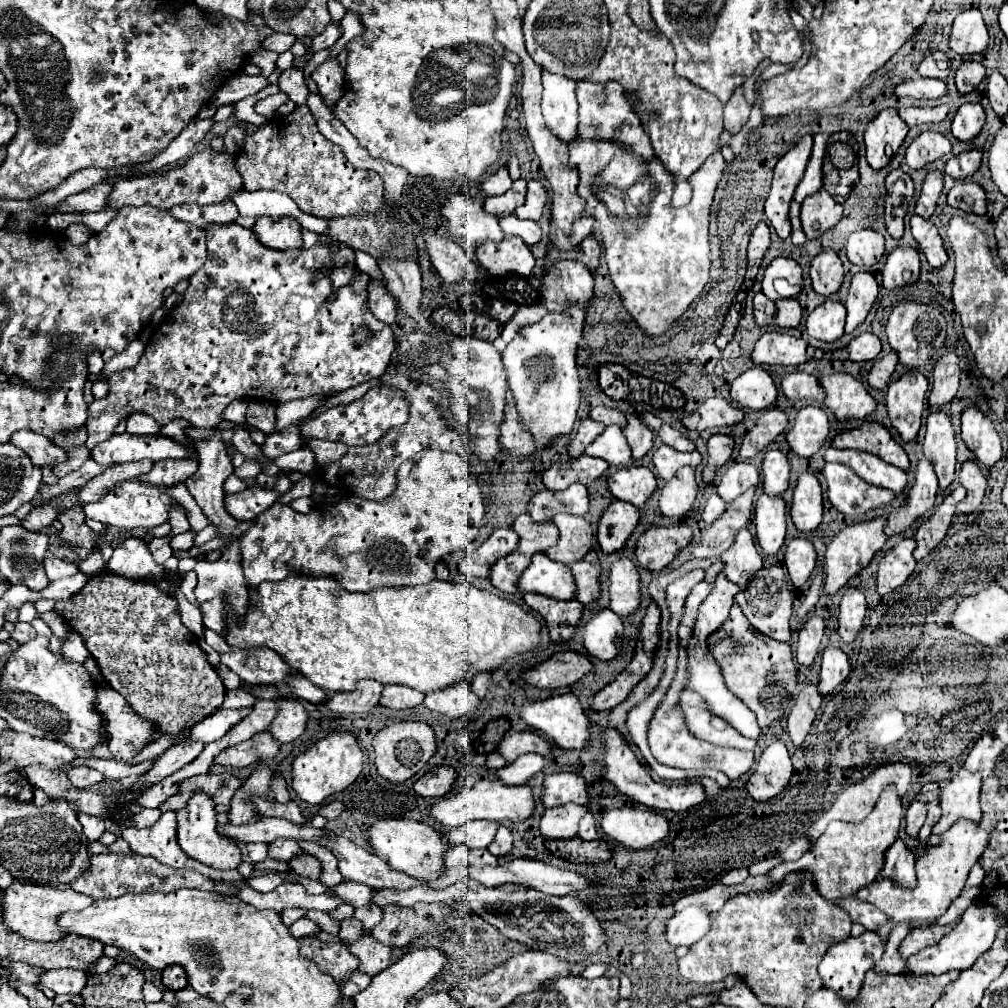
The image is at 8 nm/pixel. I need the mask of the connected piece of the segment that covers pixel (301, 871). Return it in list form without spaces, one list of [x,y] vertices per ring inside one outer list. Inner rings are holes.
[[[311,854],[297,856],[289,866],[293,868],[293,872],[297,872],[303,878],[319,878],[321,872],[321,862]]]

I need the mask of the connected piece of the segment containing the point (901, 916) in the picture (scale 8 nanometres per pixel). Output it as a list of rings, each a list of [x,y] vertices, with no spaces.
[[[957,820],[947,832],[941,834],[939,842],[929,846],[915,862],[917,868],[917,886],[915,888],[905,888],[901,884],[897,884],[891,878],[875,878],[867,888],[869,888],[869,898],[867,902],[871,902],[873,906],[877,906],[889,920],[881,926],[875,928],[875,934],[881,938],[883,944],[887,944],[891,930],[901,924],[901,922],[909,922],[911,930],[913,928],[925,928],[931,926],[935,920],[939,920],[949,904],[961,894],[967,874],[971,870],[971,866],[981,858],[983,850],[987,848],[989,842],[989,830],[985,830],[979,822],[971,822],[971,820]]]

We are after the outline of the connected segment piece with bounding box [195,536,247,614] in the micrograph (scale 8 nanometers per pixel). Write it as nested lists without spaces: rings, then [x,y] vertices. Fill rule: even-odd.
[[[237,536],[235,540],[231,540],[223,550],[221,550],[221,558],[219,560],[199,560],[195,564],[195,572],[199,576],[199,582],[195,586],[195,596],[199,600],[211,600],[215,596],[221,594],[221,590],[229,590],[229,594],[235,594],[233,598],[233,606],[239,608],[237,614],[241,614],[241,610],[245,610],[245,602],[247,602],[247,584],[243,578],[243,568],[241,568],[241,554],[239,554],[239,542],[241,536]]]

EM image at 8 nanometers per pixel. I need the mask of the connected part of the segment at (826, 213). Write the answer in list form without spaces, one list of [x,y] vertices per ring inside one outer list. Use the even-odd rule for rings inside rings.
[[[819,190],[815,194],[811,194],[809,198],[805,198],[803,206],[801,206],[801,226],[803,232],[809,240],[819,238],[825,230],[829,230],[831,226],[837,224],[837,220],[841,218],[841,204],[837,204],[827,190]]]

